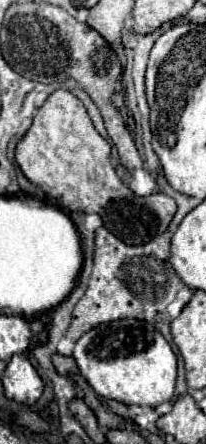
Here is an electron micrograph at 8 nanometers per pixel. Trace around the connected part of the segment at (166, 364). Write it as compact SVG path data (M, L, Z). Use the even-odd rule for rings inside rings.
M114 320L98 324L76 340L72 358L86 382L102 398L112 398L126 406L136 404L156 408L174 396L176 354L164 336L148 322Z

